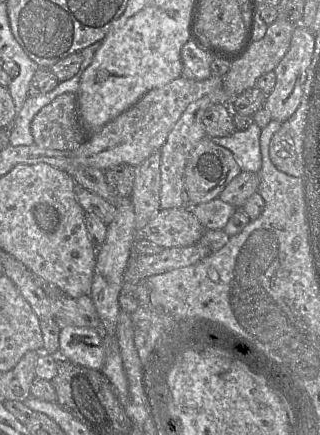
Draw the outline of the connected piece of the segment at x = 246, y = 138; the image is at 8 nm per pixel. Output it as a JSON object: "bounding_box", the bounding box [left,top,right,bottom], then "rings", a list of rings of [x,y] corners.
{"bounding_box":[210,122,261,173],"rings":[[[254,122],[243,131],[235,131],[228,137],[210,138],[233,154],[241,171],[258,173],[261,169],[260,153],[261,128]]]}

